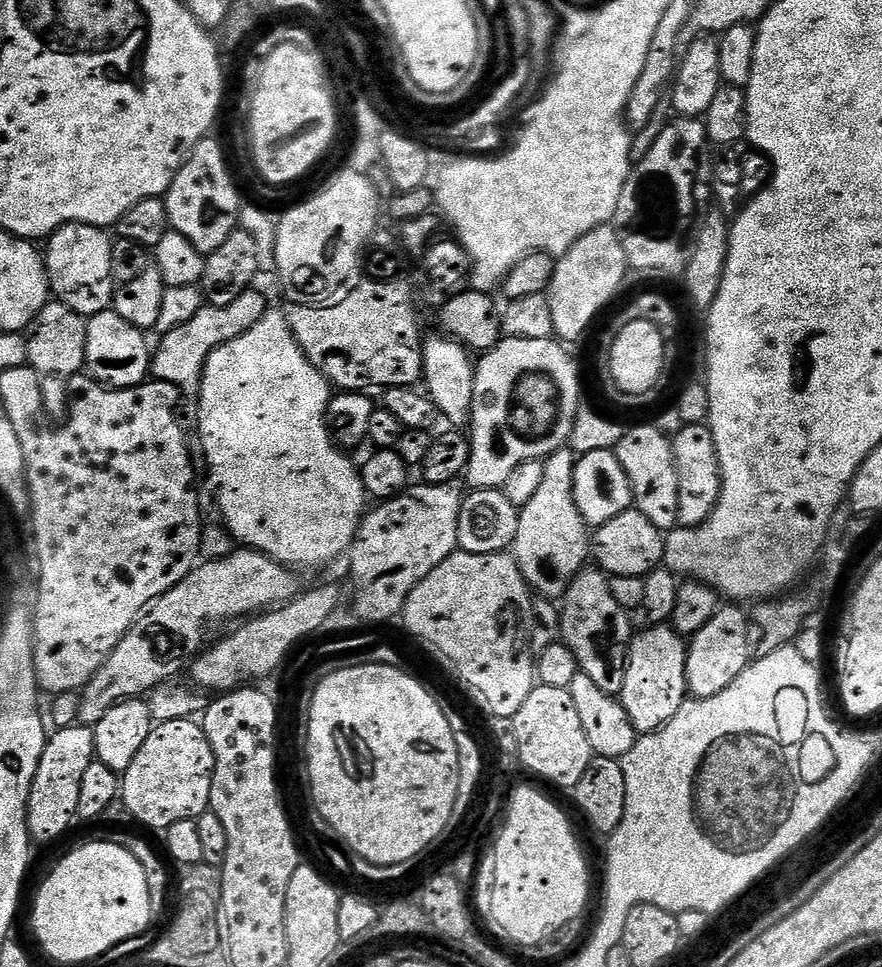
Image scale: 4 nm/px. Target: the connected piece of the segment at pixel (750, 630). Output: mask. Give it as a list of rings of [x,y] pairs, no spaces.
[[[736,602],[718,607],[710,620],[687,641],[686,682],[689,693],[697,700],[722,694],[754,659],[754,620],[740,608],[743,607]]]

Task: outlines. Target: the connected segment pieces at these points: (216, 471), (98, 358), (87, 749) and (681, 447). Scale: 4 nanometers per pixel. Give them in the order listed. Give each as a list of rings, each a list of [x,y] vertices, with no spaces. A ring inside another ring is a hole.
[[[269,310],[258,318],[250,330],[246,330],[241,336],[233,336],[224,344],[218,345],[210,355],[204,367],[204,377],[200,383],[200,437],[202,446],[206,450],[208,459],[208,471],[206,479],[212,483],[212,492],[216,495],[216,504],[220,507],[223,523],[229,532],[236,537],[241,545],[247,546],[257,552],[277,560],[279,564],[291,566],[293,569],[320,568],[331,560],[336,560],[340,555],[347,553],[356,538],[356,532],[360,528],[360,521],[366,515],[364,500],[366,493],[364,483],[360,477],[360,469],[354,463],[347,451],[341,450],[331,431],[328,422],[328,403],[334,395],[333,385],[327,378],[306,358],[306,354],[298,346],[294,334],[288,325],[287,315],[283,311]]]
[[[115,310],[99,312],[87,317],[86,358],[84,359],[91,379],[109,388],[133,388],[149,379],[153,349],[141,329],[135,328]]]
[[[91,727],[57,728],[47,737],[28,799],[29,835],[35,841],[54,840],[75,822],[82,777],[90,767],[90,762],[95,759],[94,734]]]
[[[707,423],[685,424],[677,427],[675,436],[671,437],[672,449],[674,450],[674,462],[678,470],[678,524],[681,529],[698,528],[710,518],[710,514],[718,506],[718,498],[722,494],[722,474],[718,462],[718,450],[714,442],[714,434]]]

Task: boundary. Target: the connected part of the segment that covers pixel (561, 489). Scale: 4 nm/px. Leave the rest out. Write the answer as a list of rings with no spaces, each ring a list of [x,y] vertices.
[[[565,446],[544,460],[546,478],[542,478],[534,498],[519,509],[518,534],[511,547],[529,589],[549,600],[559,601],[563,598],[576,575],[590,560],[590,525],[584,521],[574,502],[577,459],[577,453]]]

